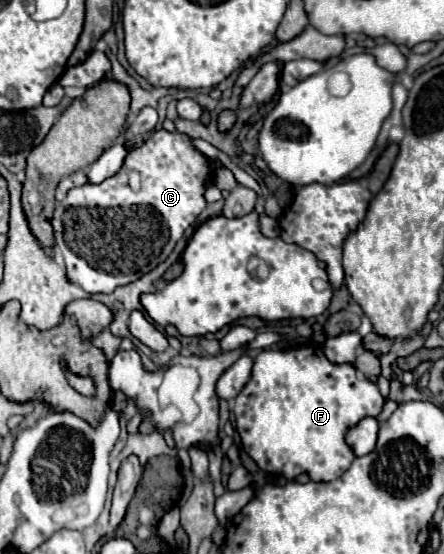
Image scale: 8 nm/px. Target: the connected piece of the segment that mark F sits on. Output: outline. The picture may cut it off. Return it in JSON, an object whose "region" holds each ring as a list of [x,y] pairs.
{"region":[[[307,345],[307,347],[289,349],[289,351],[275,351],[275,349],[265,349],[265,351],[261,351],[261,353],[255,357],[255,365],[253,365],[253,373],[251,373],[249,383],[247,383],[247,385],[243,387],[243,391],[235,397],[233,413],[235,413],[235,427],[237,427],[239,435],[241,435],[243,449],[245,449],[247,455],[257,463],[259,469],[263,469],[263,471],[267,471],[267,473],[283,475],[285,479],[293,479],[293,477],[297,477],[299,473],[307,473],[311,481],[319,483],[319,481],[333,481],[333,479],[341,477],[341,475],[349,469],[349,465],[351,465],[351,461],[355,459],[355,455],[353,455],[351,445],[345,441],[347,431],[349,431],[351,427],[359,425],[359,421],[365,419],[365,417],[377,417],[377,415],[381,413],[381,409],[383,409],[383,403],[385,403],[385,399],[383,399],[381,391],[377,389],[377,385],[371,383],[369,379],[365,379],[365,377],[355,369],[355,365],[351,365],[351,363],[341,363],[341,365],[339,365],[339,363],[331,363],[331,361],[325,357],[325,353],[323,353],[323,349],[321,349],[319,345]]]}

